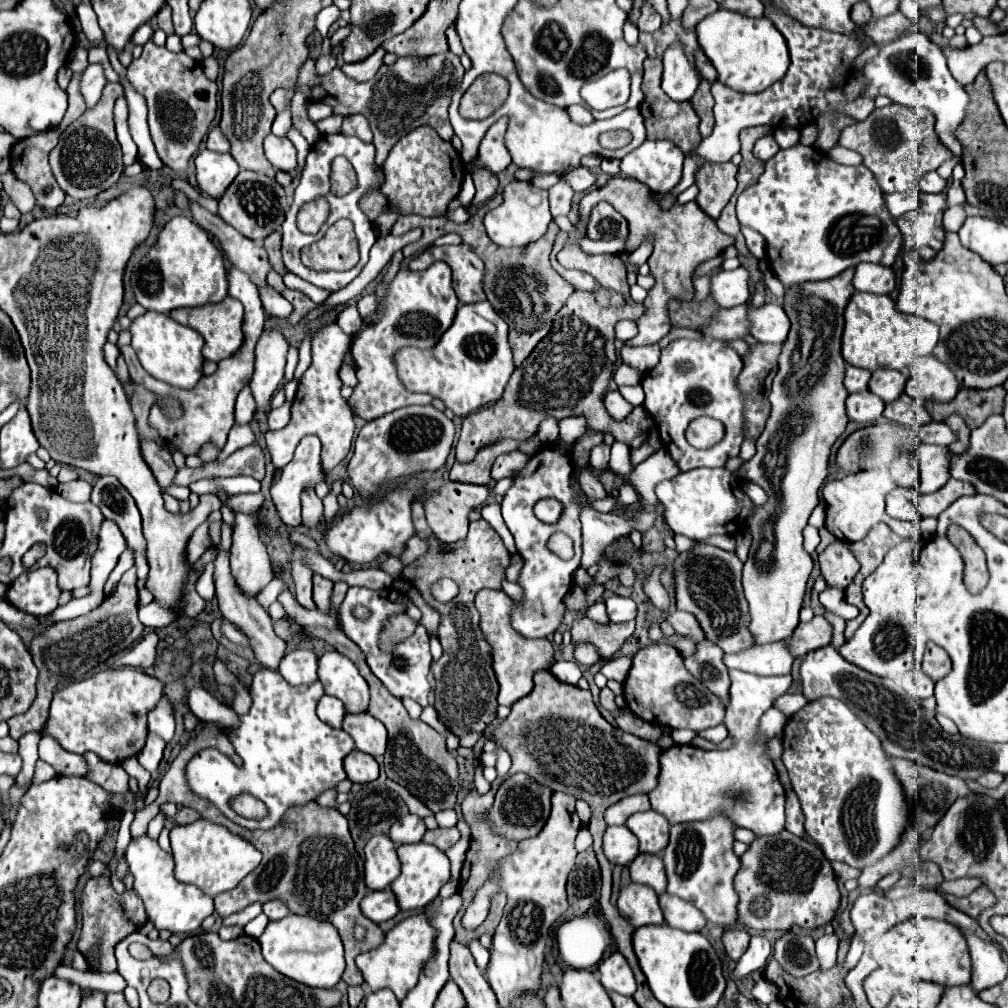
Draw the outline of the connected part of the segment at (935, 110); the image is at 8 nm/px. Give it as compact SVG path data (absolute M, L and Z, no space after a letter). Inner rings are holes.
M908 31L896 41L882 45L880 53L864 65L862 75L866 79L866 87L862 91L864 97L874 99L878 95L886 95L888 99L892 99L892 103L932 111L932 115L936 117L936 129L938 129L940 141L956 157L962 157L962 147L956 143L952 131L964 119L964 111L968 107L968 93L948 71L942 49L934 45L924 33Z

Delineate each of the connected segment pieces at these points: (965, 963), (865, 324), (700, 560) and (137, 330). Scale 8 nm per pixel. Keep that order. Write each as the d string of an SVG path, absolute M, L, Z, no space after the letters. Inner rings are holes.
M912 917L898 923L890 931L878 935L878 942L892 949L892 961L906 975L914 975L922 981L932 981L942 987L970 983L972 961L970 961L968 945L966 945L964 935L958 931L958 927L950 923L924 919L924 917Z
M854 293L844 311L844 332L841 353L846 363L876 371L880 367L904 371L916 357L930 355L938 343L938 327L922 317L896 311L894 301L888 295Z
M698 545L692 551L680 553L672 561L672 567L676 573L676 607L692 613L712 643L724 653L738 653L754 645L754 635L748 629L748 603L740 583L742 561L736 553L712 545Z
M146 311L144 315L136 317L130 325L130 335L132 335L132 347L138 353L138 359L142 363L142 367L156 379L166 381L174 387L182 387L182 389L192 389L198 379L202 377L202 337L186 327L176 323L170 315L164 313L156 313L156 311Z

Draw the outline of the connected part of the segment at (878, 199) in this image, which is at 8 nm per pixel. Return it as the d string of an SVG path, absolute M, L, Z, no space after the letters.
M794 145L780 149L776 157L766 161L766 171L758 183L748 187L736 203L736 217L740 225L752 227L766 239L766 259L784 287L804 281L830 279L848 267L856 267L862 261L892 267L902 247L902 233L882 203L882 191L874 175L864 167L846 167L832 161L816 147Z

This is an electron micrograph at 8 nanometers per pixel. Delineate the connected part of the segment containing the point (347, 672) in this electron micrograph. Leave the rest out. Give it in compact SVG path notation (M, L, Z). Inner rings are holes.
M328 651L318 659L318 679L324 685L324 693L338 697L344 703L346 713L364 713L368 709L368 685L364 677L356 671L356 665L338 651Z

